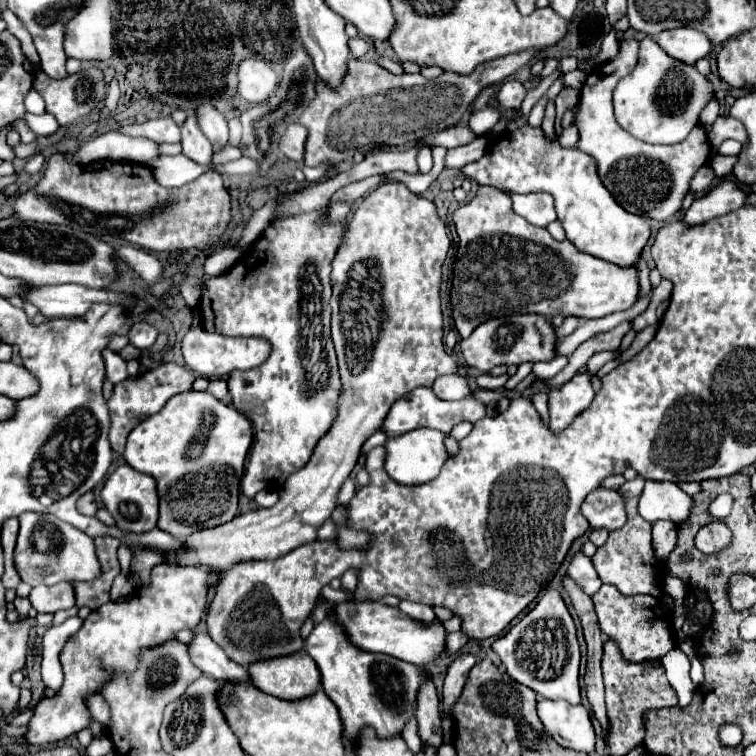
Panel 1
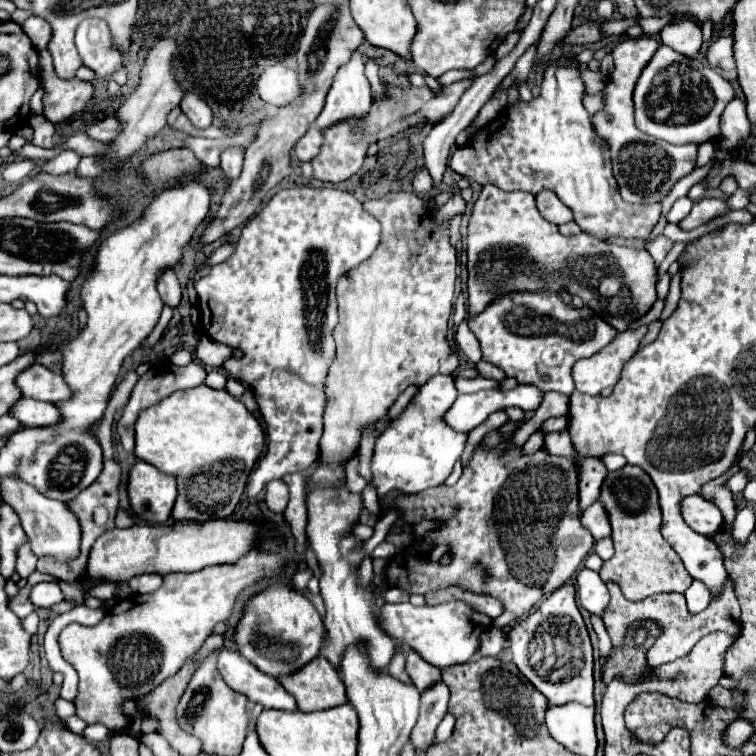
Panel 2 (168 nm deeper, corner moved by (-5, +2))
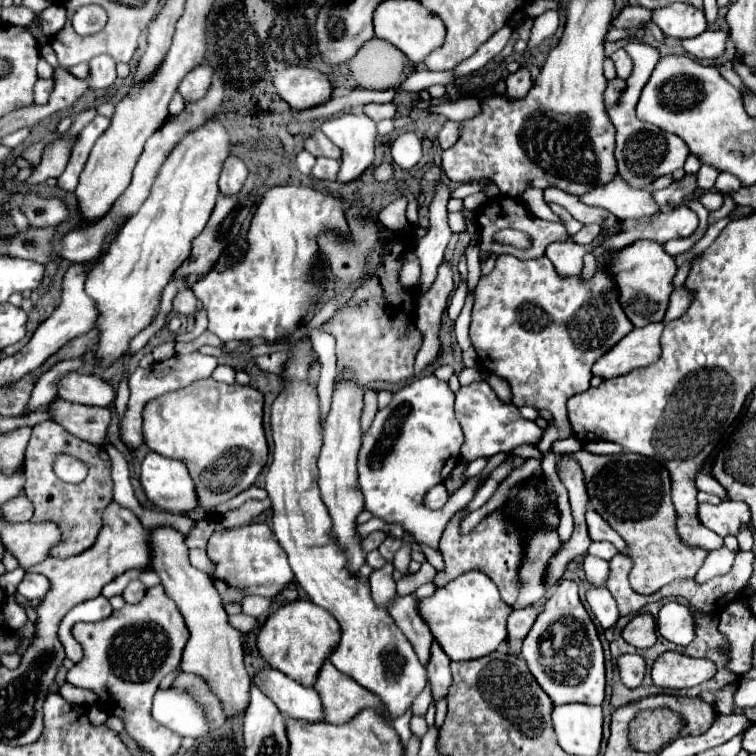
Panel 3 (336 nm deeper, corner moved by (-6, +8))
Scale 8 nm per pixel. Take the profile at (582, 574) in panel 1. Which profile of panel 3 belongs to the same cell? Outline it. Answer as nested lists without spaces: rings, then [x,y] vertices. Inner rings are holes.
[[[587,587],[587,603],[593,611],[593,615],[599,619],[601,627],[607,629],[607,627],[613,627],[615,621],[619,619],[619,611],[617,611],[617,605],[615,605],[615,599],[611,597],[609,589],[607,587]]]

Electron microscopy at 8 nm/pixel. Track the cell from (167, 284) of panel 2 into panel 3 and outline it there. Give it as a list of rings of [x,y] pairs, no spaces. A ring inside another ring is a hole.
[[[181,287],[173,299],[173,309],[177,313],[183,313],[183,315],[193,315],[195,309],[197,309],[197,299],[191,291],[191,287]]]

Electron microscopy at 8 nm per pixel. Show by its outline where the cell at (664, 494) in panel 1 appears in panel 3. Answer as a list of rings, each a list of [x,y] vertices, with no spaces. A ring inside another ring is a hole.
[[[729,501],[729,503],[699,503],[699,519],[705,527],[715,531],[717,535],[737,535],[739,525],[749,525],[751,511],[743,501]]]

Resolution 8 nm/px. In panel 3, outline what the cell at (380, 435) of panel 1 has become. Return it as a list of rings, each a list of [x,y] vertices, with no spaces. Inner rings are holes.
[[[449,263],[439,265],[439,273],[435,283],[431,285],[429,291],[423,293],[423,297],[417,303],[417,329],[423,333],[423,347],[417,353],[414,363],[415,375],[421,375],[425,367],[437,357],[441,341],[439,341],[439,331],[441,331],[441,317],[447,309],[447,301],[451,291],[455,289],[453,281],[453,271]]]

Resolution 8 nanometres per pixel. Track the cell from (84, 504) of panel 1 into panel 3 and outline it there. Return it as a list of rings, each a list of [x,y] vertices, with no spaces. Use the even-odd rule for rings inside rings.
[[[43,421],[33,427],[31,441],[27,445],[24,456],[25,486],[24,492],[29,501],[35,507],[35,513],[31,521],[53,521],[61,527],[63,537],[61,541],[51,549],[51,557],[73,557],[79,555],[79,549],[89,549],[101,529],[101,513],[113,499],[113,479],[111,479],[111,457],[105,449],[105,445],[95,445],[83,439],[77,439],[63,427],[59,427],[55,421]],[[69,453],[85,463],[89,463],[91,473],[87,479],[79,485],[63,483],[53,473],[51,463],[55,461],[55,455]]]

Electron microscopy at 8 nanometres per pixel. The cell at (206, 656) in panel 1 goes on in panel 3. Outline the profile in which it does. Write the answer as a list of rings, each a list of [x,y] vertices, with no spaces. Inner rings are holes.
[[[263,669],[255,673],[253,685],[259,687],[277,705],[283,717],[323,721],[321,701],[315,689],[303,687],[275,669]]]

